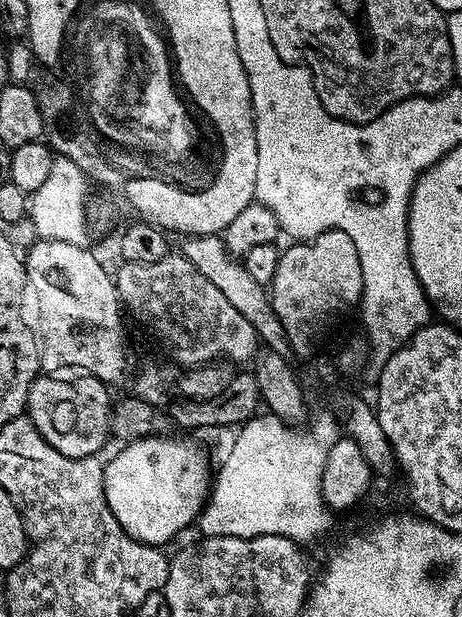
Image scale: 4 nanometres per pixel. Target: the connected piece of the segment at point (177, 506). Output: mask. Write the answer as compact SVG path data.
M173 434L142 437L121 445L122 449L104 464L104 494L116 522L141 544L166 546L173 536L193 525L206 504L212 487L212 468L206 452L194 440L181 440Z

